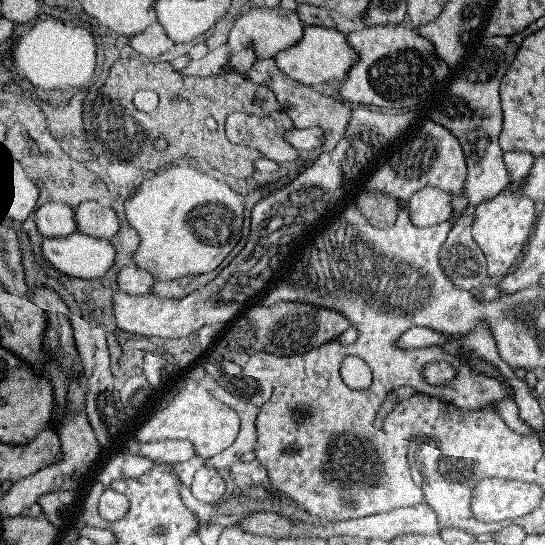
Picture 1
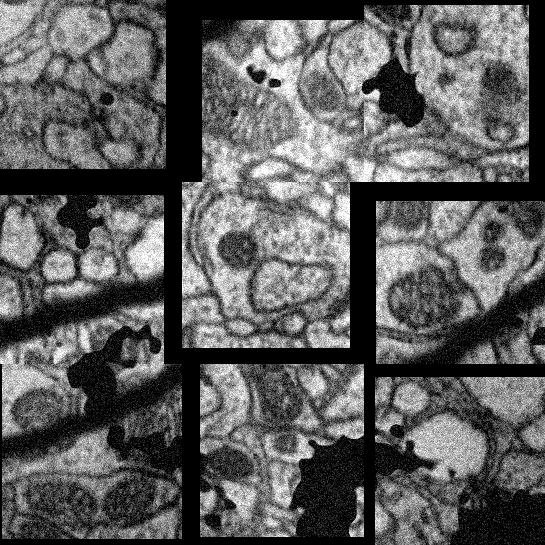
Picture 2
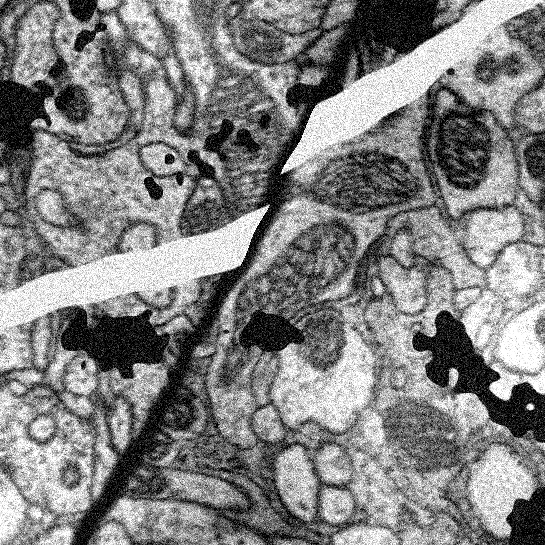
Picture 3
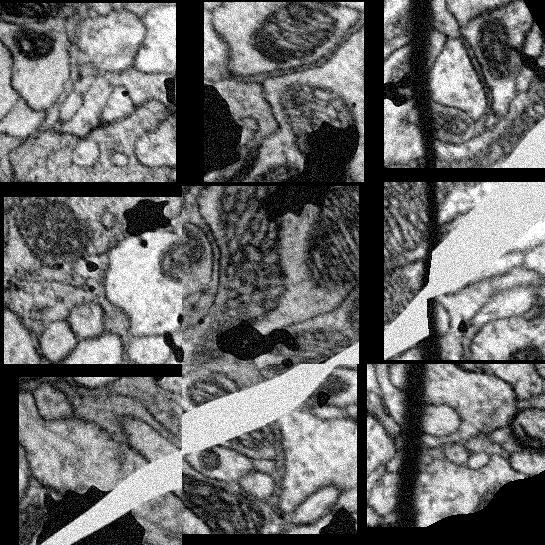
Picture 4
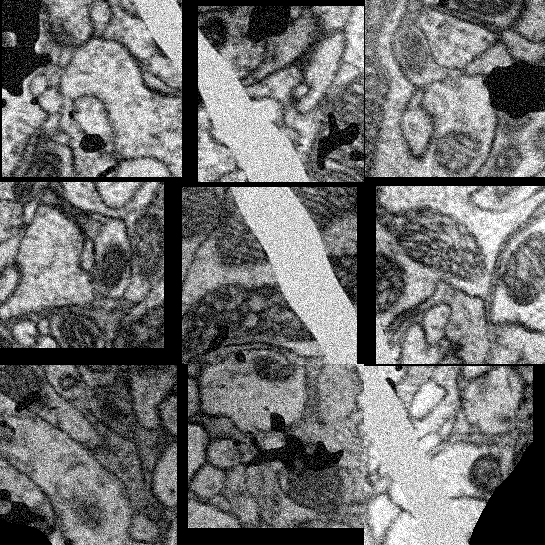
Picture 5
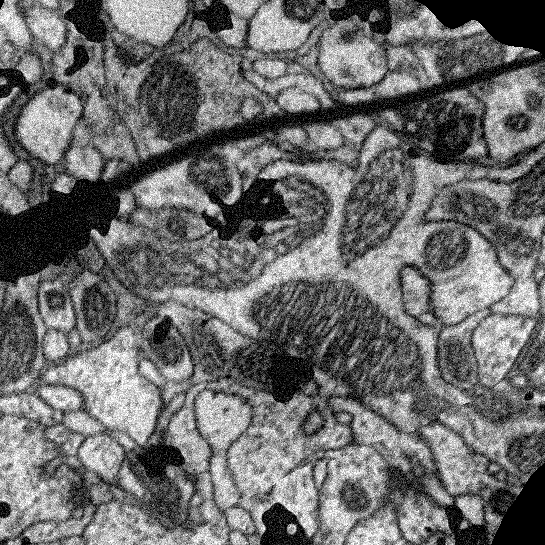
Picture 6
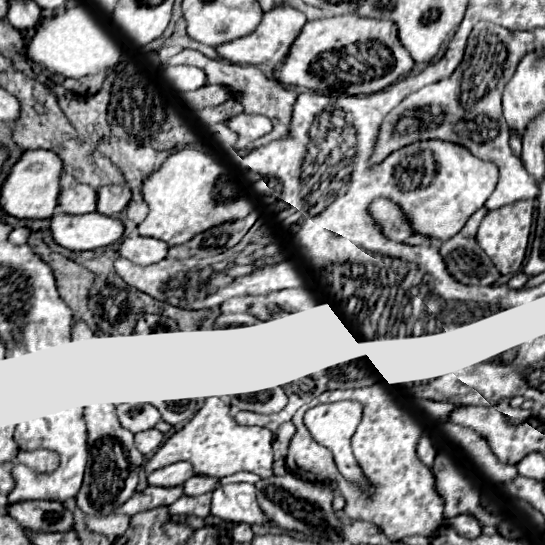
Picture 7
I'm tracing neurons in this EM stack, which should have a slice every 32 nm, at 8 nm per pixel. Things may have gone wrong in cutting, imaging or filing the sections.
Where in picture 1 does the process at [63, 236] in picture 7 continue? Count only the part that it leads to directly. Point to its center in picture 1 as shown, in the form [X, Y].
[84, 256]

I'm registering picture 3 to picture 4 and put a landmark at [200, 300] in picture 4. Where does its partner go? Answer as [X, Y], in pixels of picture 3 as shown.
[272, 357]

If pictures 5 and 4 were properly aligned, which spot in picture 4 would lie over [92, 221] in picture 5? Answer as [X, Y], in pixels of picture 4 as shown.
[375, 400]

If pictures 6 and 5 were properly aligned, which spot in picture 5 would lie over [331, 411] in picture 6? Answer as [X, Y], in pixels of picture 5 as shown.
[291, 106]

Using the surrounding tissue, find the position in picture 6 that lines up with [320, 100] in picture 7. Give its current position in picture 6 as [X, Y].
[391, 138]

